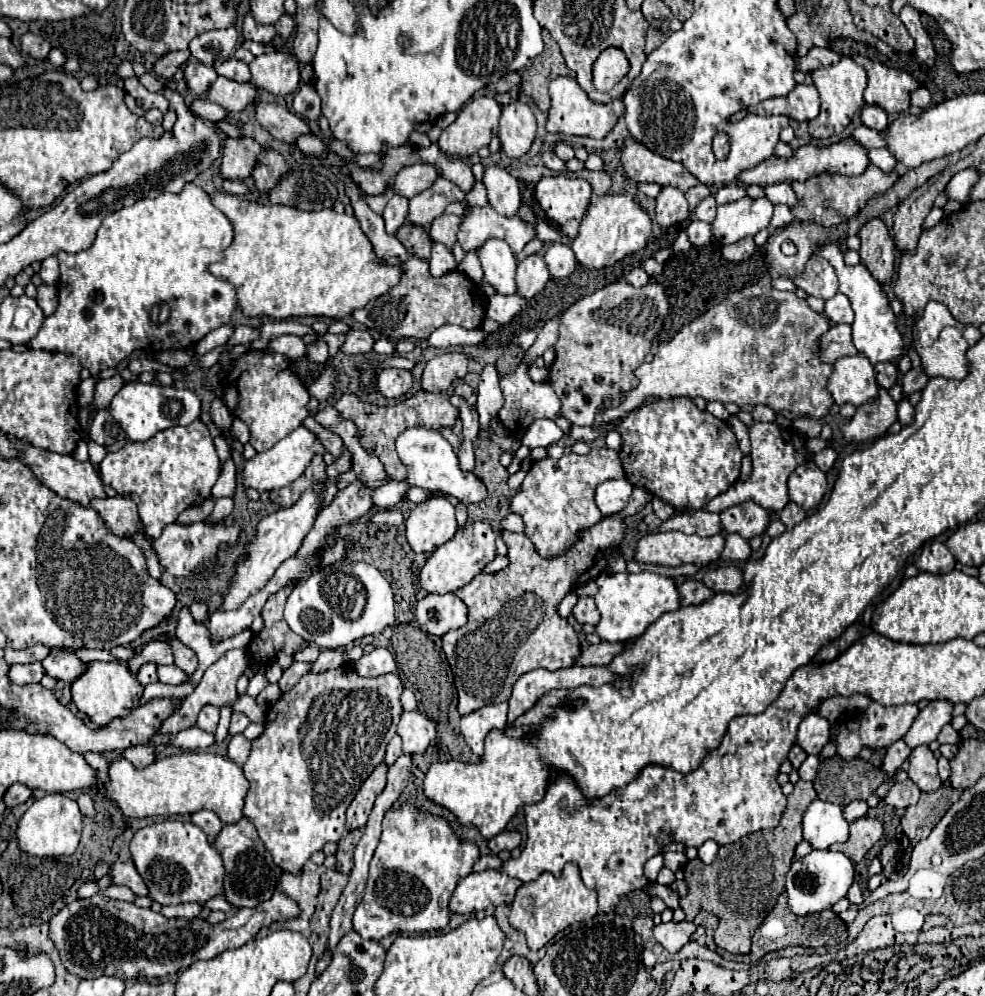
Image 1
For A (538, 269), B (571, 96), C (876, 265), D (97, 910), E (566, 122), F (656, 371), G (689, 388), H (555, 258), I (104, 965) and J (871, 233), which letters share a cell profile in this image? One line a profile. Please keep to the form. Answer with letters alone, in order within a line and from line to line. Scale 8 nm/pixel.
A
B E
C J
D I
F G
H

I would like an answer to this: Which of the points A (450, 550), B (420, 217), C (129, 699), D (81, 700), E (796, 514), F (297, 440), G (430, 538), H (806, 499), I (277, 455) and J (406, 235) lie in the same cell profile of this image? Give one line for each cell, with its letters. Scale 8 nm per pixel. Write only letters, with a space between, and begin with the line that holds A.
A
B
C D
E
F I
G
H
J

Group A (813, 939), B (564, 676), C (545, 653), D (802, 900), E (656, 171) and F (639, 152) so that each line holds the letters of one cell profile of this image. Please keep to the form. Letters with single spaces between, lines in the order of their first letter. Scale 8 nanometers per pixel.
A
B
C
D
E F

